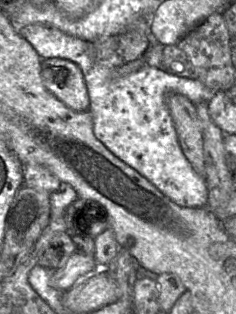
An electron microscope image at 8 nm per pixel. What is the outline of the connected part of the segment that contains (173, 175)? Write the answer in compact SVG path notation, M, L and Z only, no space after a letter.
M31 24L20 29L19 33L32 45L40 58L67 59L81 68L90 98L89 110L93 118L94 135L110 152L148 179L177 205L187 208L207 206L206 180L193 169L185 157L165 98L168 93L176 93L187 97L194 104L208 103L215 91L197 80L181 77L149 65L145 65L129 75L119 76L116 74L116 68L106 67L97 61L96 52L91 42L73 37L56 28Z

